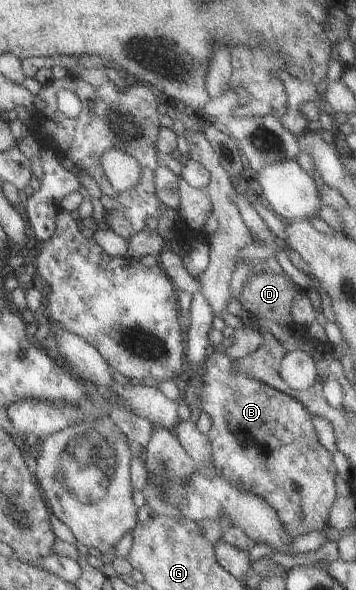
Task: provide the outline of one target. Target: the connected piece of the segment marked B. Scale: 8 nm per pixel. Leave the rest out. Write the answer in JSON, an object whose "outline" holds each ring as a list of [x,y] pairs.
{"outline":[[[209,350],[202,362],[200,377],[202,393],[198,408],[211,420],[206,437],[216,476],[224,478],[237,490],[257,495],[273,507],[290,539],[324,528],[330,504],[336,497],[333,484],[337,474],[331,461],[332,453],[319,444],[305,407],[292,396],[239,374],[232,368],[232,360],[225,353]]]}

